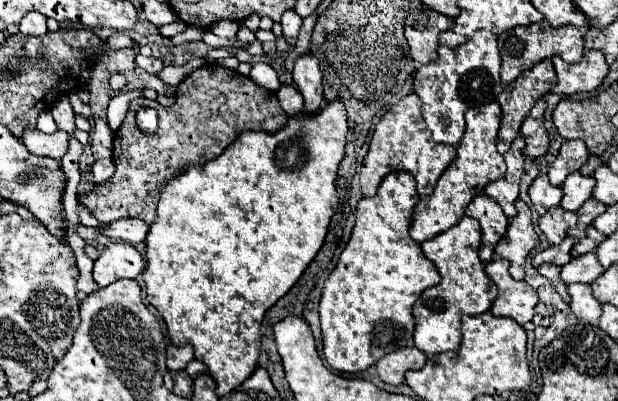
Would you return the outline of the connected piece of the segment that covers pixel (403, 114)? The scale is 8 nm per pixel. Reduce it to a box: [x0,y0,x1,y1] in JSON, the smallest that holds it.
[361,93,457,197]

